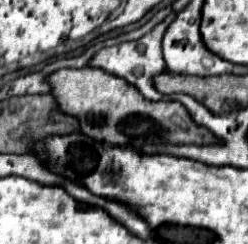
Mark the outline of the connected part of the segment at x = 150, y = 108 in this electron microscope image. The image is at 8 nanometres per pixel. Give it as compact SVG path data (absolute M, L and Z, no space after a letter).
M83 67L83 69L59 69L49 75L49 83L53 85L53 95L61 111L79 117L81 131L87 137L115 145L115 147L133 147L141 149L145 141L149 145L217 145L221 143L219 137L209 133L205 127L197 125L189 111L181 103L173 101L147 101L129 85L121 81L121 77L113 77L97 67Z

